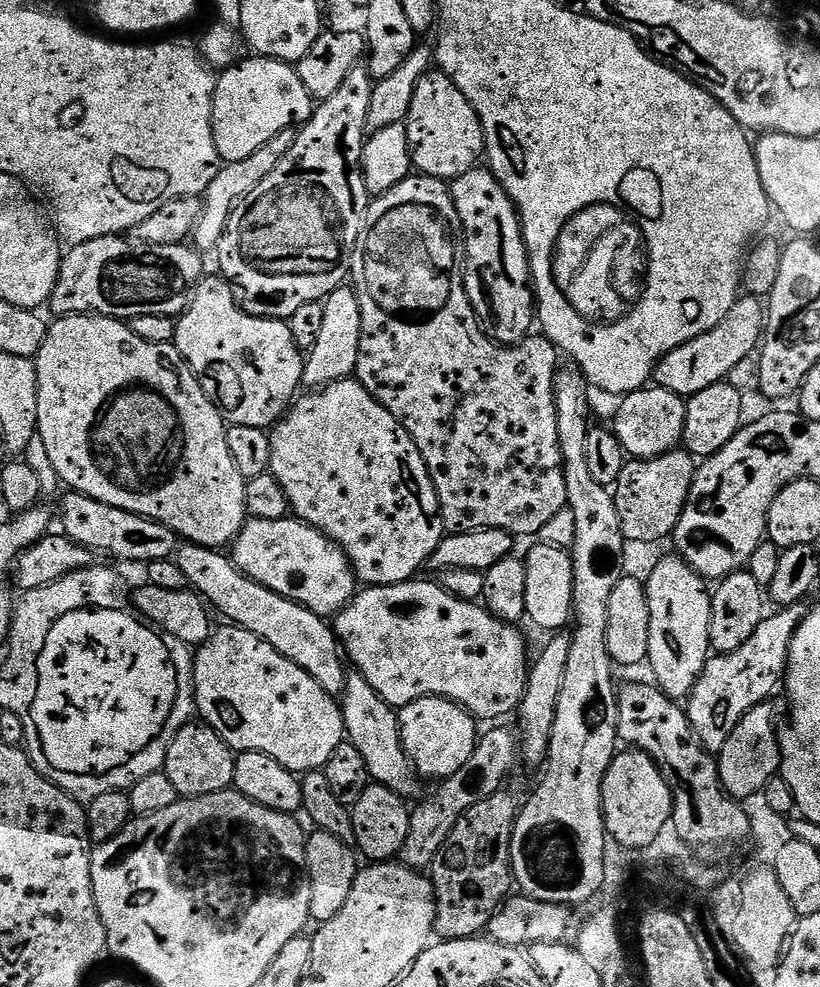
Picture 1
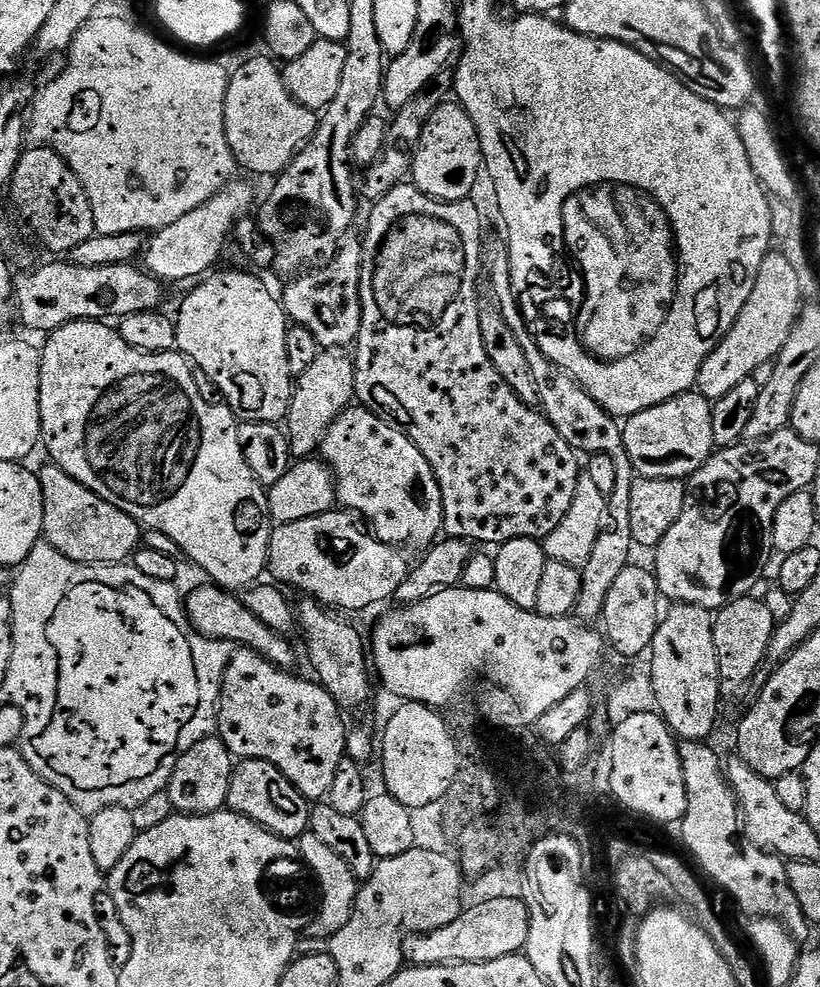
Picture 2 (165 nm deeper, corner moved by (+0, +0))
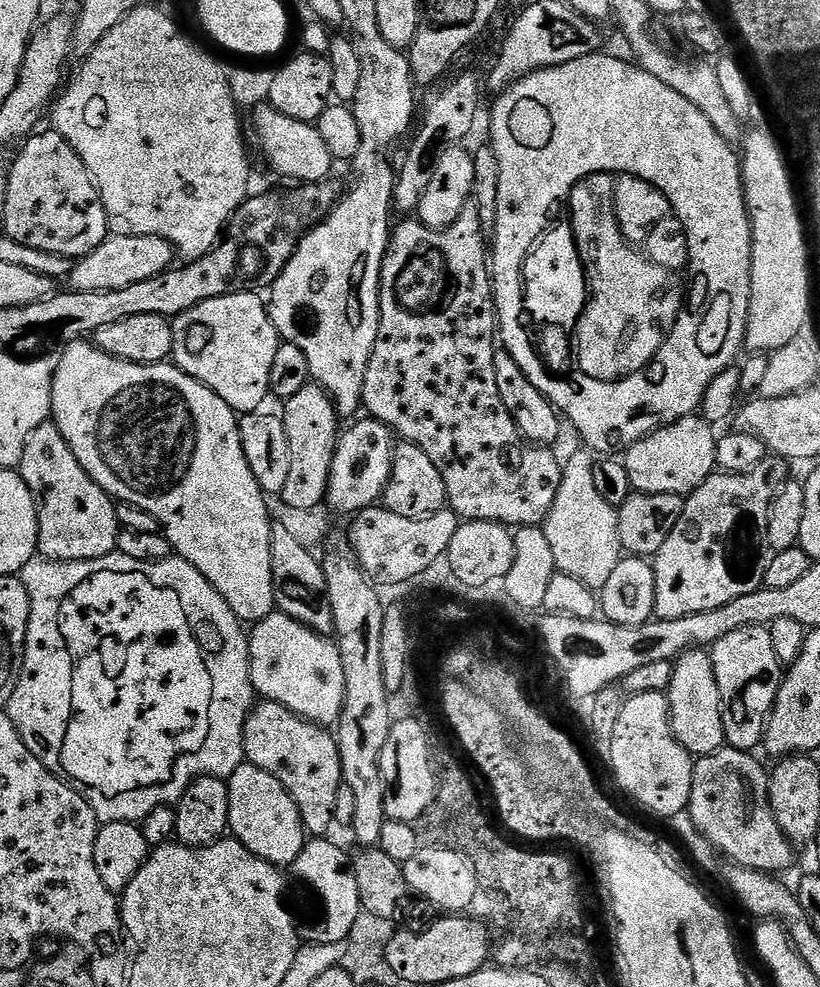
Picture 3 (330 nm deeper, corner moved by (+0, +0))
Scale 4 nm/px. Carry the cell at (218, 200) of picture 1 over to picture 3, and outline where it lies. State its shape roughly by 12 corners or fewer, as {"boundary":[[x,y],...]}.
{"boundary":[[109,235],[72,265],[77,292],[109,292],[174,264],[157,236]]}

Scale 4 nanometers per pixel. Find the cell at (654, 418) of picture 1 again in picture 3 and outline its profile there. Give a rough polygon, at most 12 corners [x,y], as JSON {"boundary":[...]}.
{"boundary":[[693,414],[630,445],[633,489],[687,497],[717,471],[713,425]]}

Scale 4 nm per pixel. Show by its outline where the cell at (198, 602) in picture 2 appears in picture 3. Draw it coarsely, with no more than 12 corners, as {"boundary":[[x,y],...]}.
{"boundary":[[279,610],[251,625],[252,686],[311,724],[344,705],[340,649]]}

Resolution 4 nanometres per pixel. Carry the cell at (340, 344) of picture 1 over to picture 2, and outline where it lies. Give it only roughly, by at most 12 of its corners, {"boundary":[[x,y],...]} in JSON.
{"boundary":[[324,350],[295,377],[293,457],[319,453],[356,400],[351,355]]}

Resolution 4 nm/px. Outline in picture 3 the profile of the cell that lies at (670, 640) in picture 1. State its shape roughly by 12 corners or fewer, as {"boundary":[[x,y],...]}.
{"boundary":[[707,651],[676,657],[672,732],[693,758],[725,747]]}

